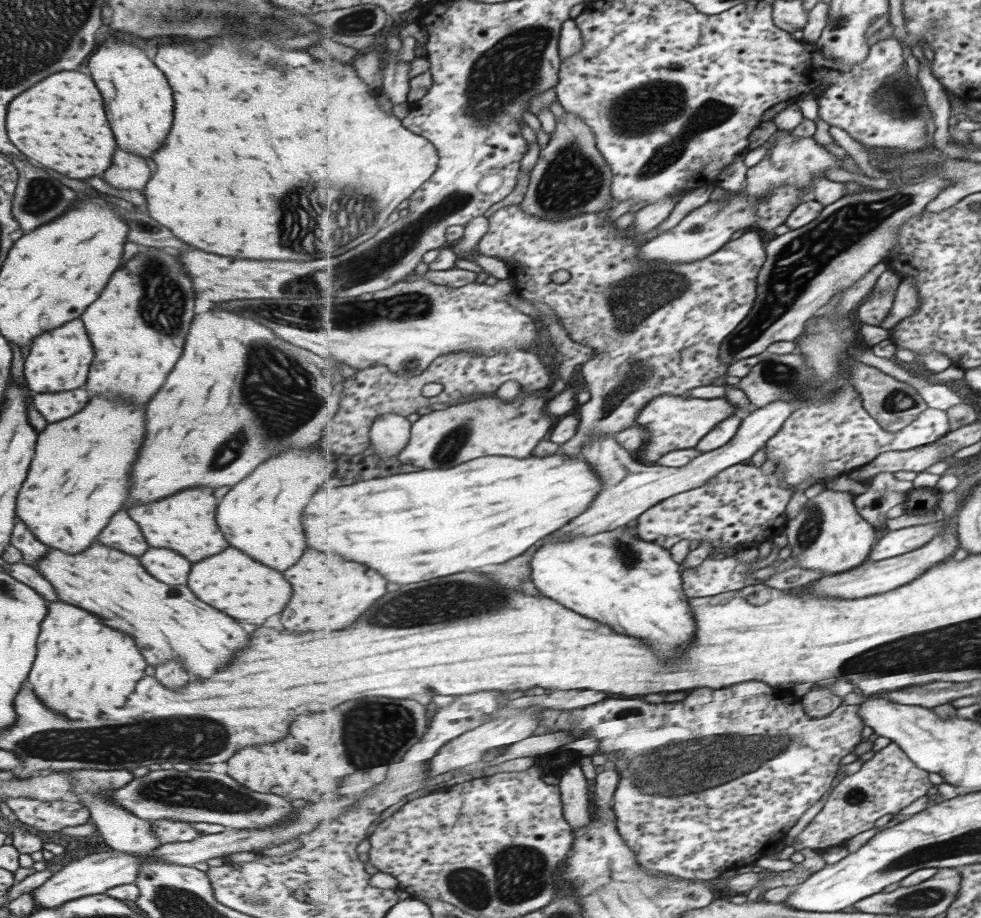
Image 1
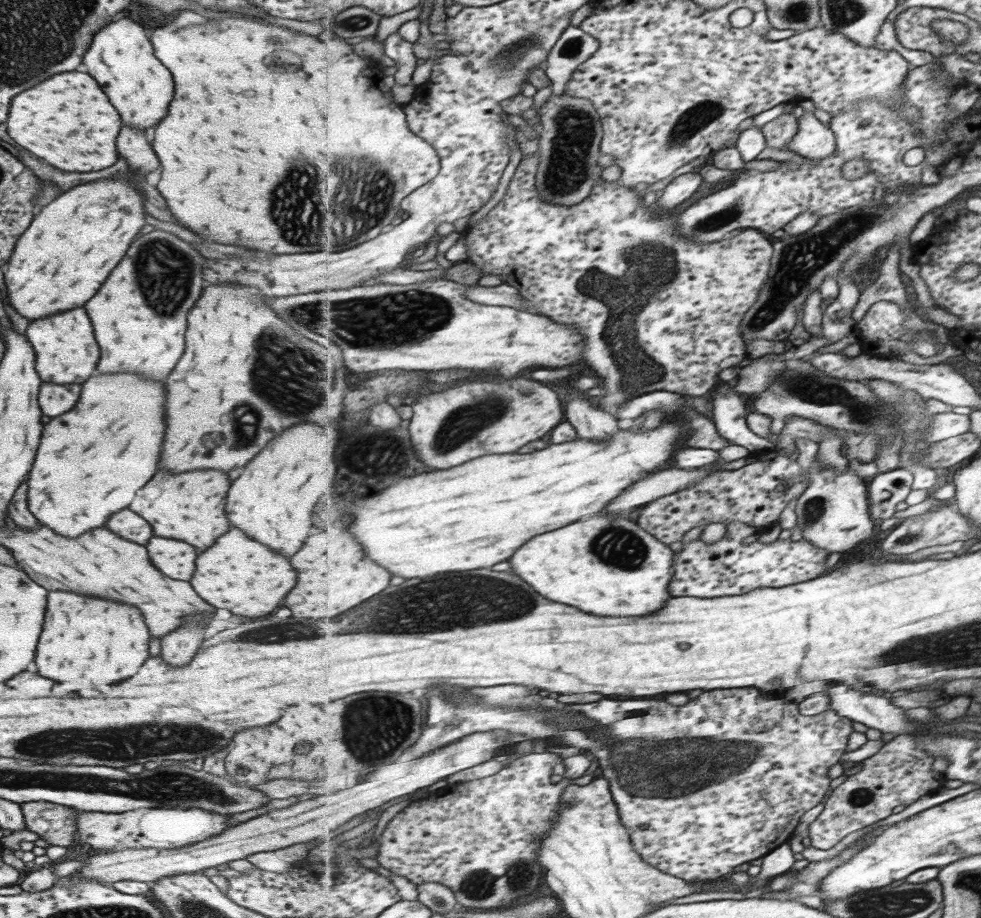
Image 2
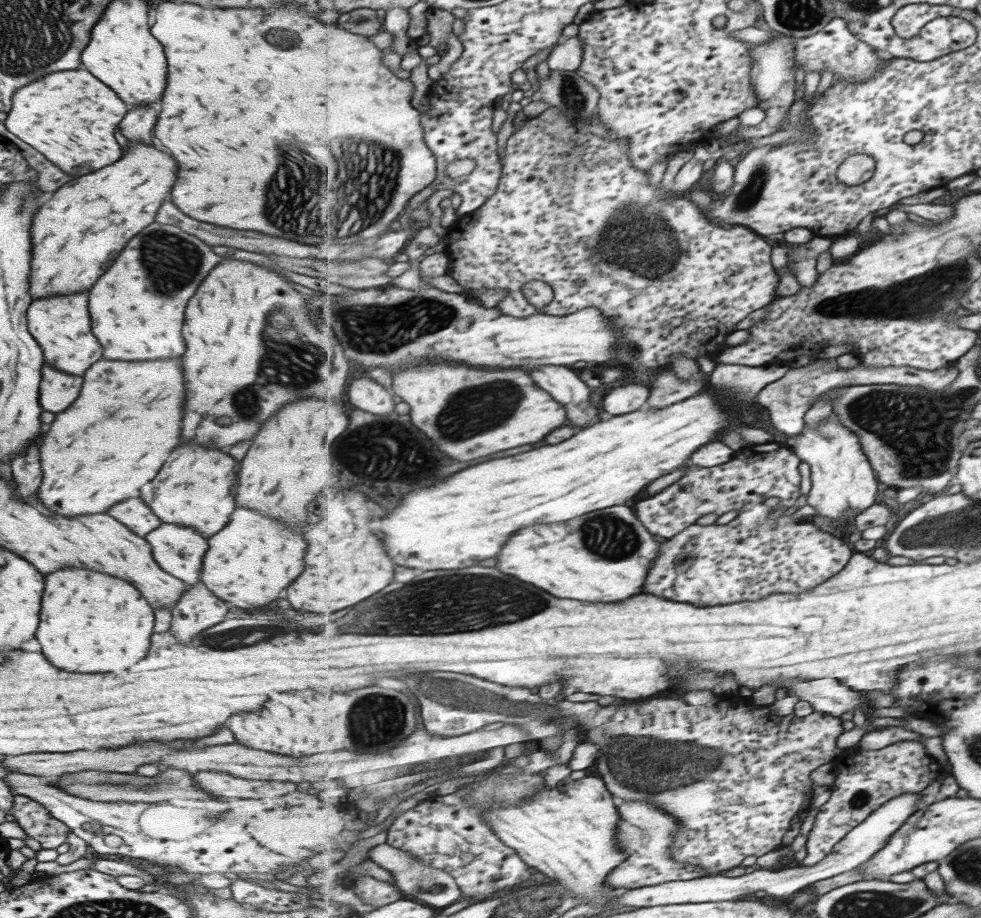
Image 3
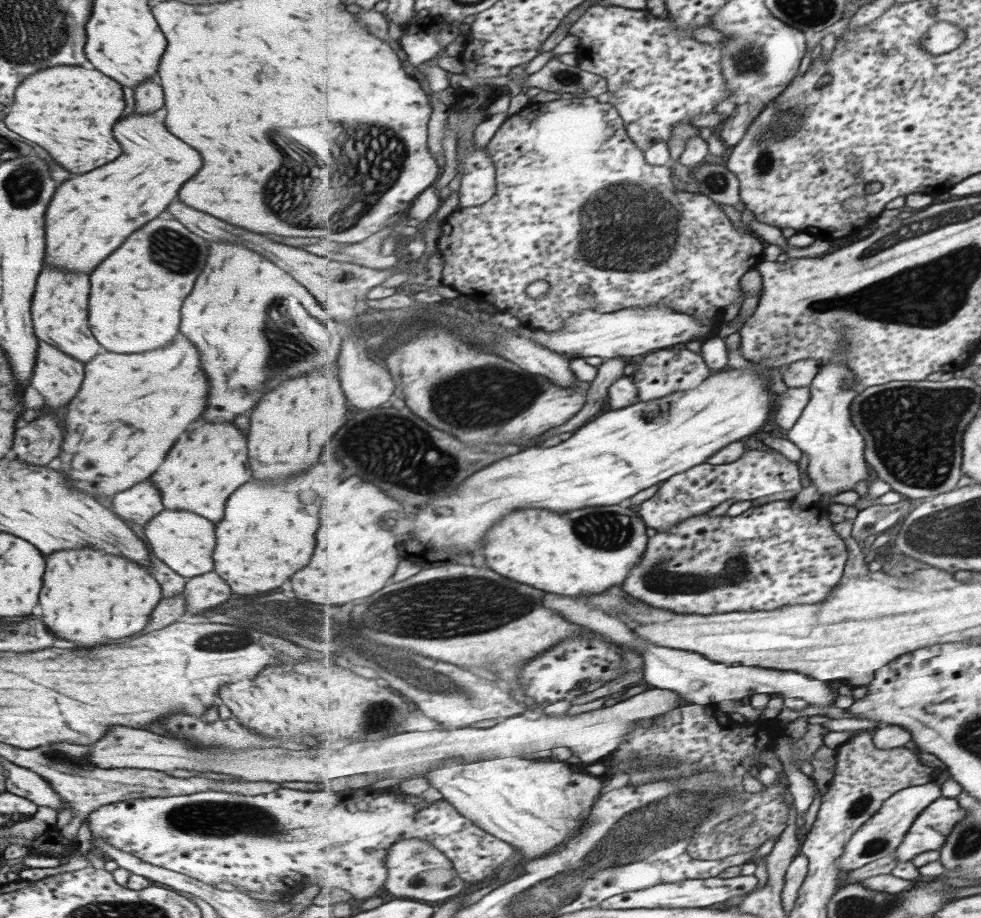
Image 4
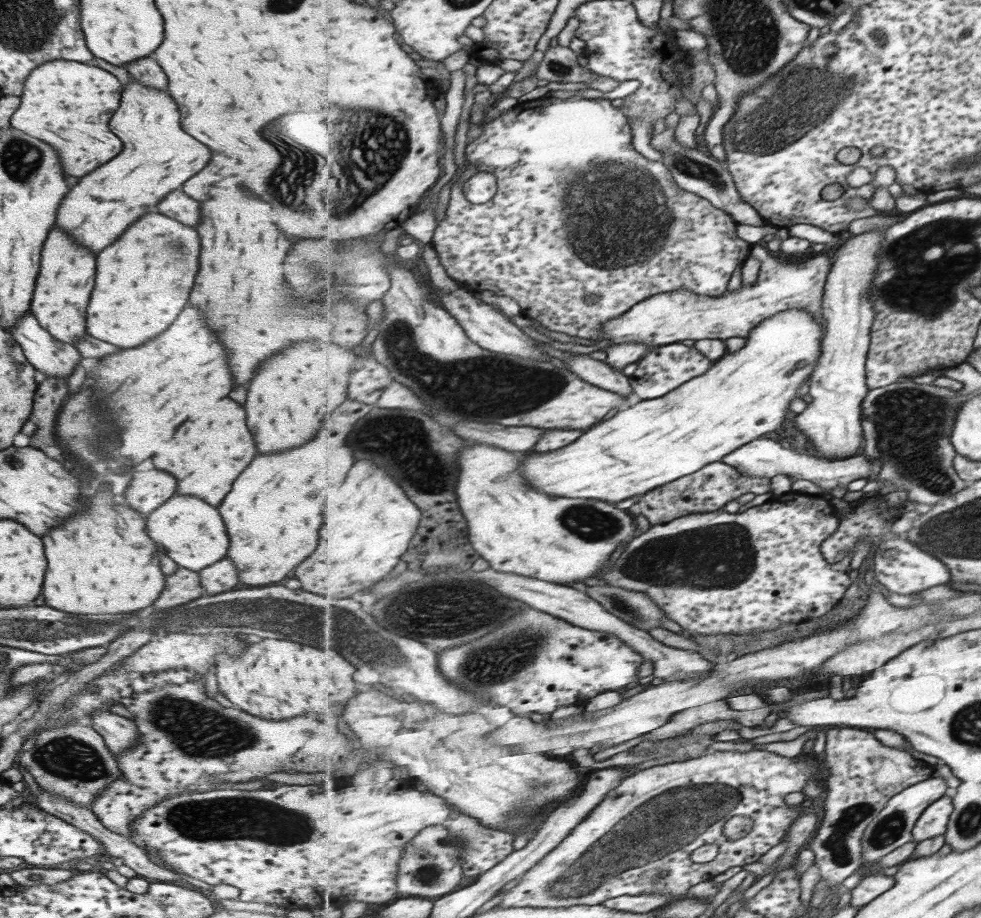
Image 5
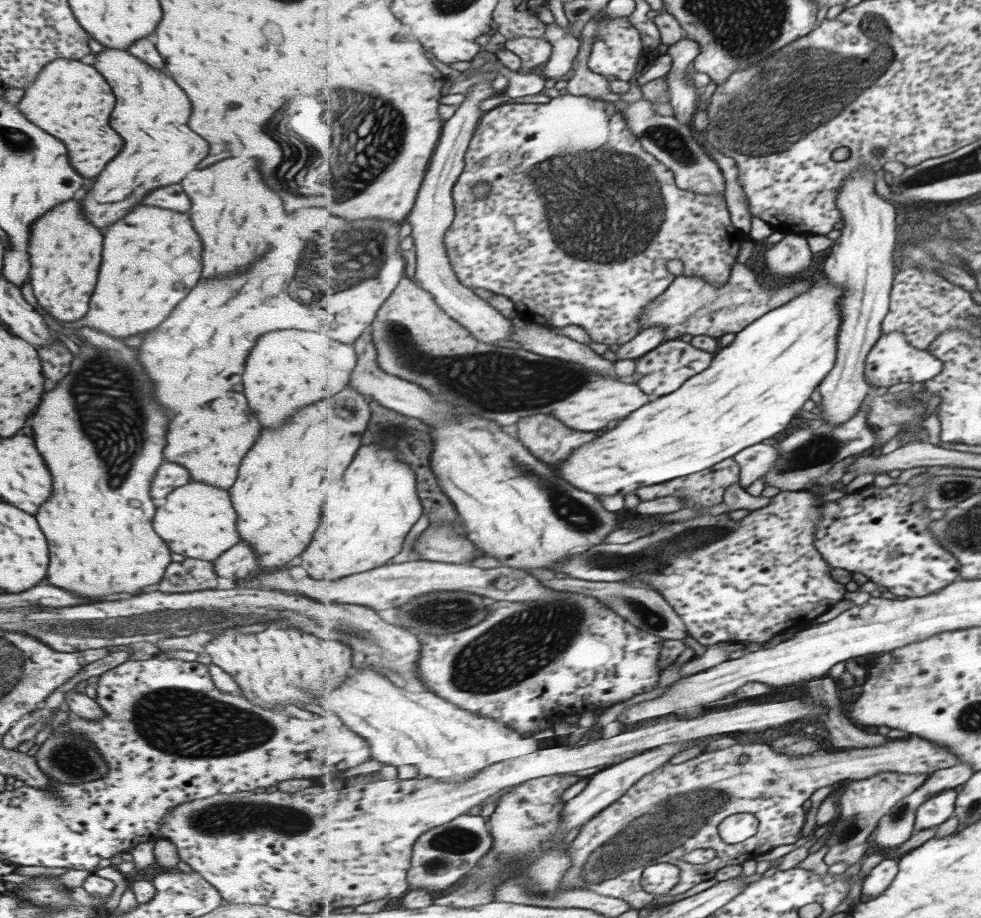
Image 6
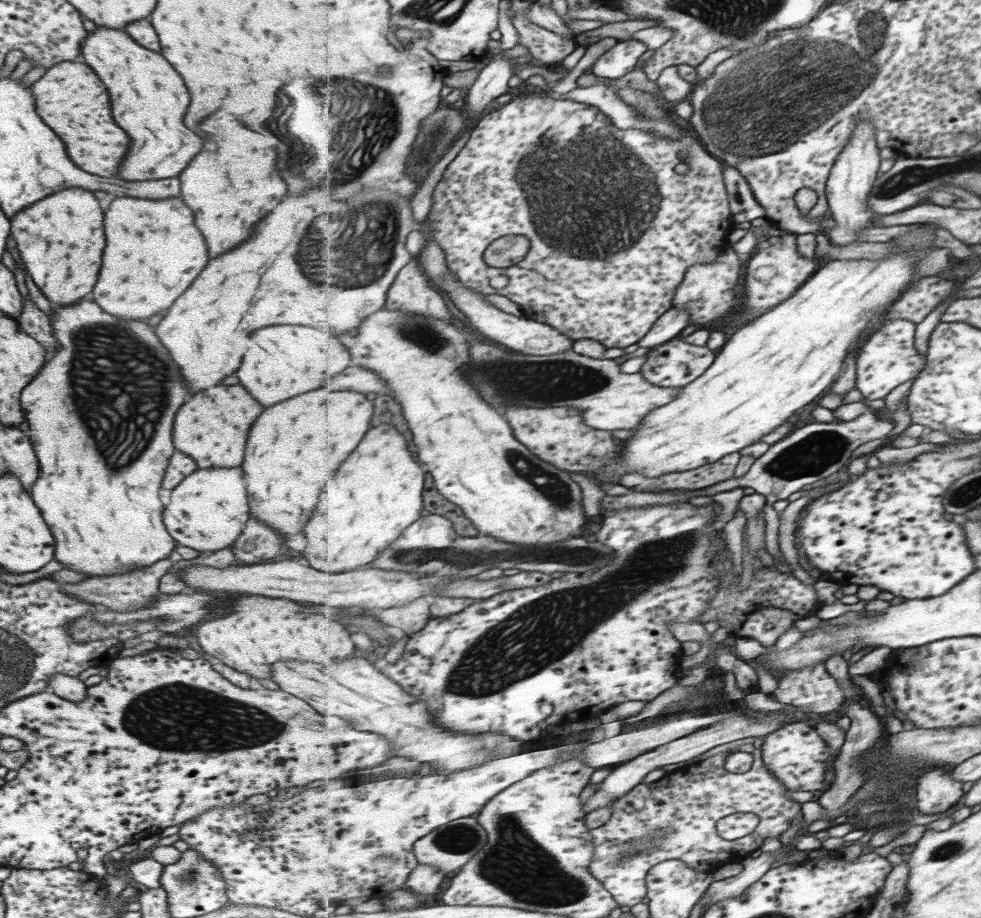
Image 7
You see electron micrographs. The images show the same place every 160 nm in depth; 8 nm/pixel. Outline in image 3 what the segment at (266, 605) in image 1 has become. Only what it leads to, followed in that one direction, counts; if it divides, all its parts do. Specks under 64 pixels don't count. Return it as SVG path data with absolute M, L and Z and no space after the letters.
M235 508L231 518L224 528L206 540L208 547L202 558L199 582L203 583L217 598L230 602L242 609L259 609L263 604L277 598L279 590L289 586L293 578L299 576L303 570L303 554L305 554L305 540L301 532L293 532L289 526L279 524L277 520L251 512L247 508Z

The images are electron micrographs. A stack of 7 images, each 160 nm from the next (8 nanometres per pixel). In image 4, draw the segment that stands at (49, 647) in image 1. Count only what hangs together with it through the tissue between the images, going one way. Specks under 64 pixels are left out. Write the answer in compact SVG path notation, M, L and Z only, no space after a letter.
M93 547L55 551L45 558L37 613L60 641L73 648L91 648L103 637L139 636L150 612L161 597L161 588L146 568L119 555L108 555Z

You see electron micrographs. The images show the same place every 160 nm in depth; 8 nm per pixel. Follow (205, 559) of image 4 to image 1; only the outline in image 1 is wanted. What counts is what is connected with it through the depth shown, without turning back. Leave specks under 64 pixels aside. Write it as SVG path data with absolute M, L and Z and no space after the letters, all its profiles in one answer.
M148 547L138 559L149 575L171 586L185 585L192 565L178 552L168 548Z

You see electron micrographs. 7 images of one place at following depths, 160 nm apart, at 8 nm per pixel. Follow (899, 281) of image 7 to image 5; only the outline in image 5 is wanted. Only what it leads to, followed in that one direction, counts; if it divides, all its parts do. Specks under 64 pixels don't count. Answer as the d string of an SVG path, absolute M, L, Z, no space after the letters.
M795 309L771 316L754 328L743 347L725 354L703 376L685 382L661 400L641 401L629 410L619 412L613 420L605 420L597 428L587 430L581 440L559 452L529 456L523 462L523 476L531 486L551 496L623 502L625 498L645 494L657 486L702 470L707 464L726 459L738 448L763 438L783 424L799 389L817 370L825 335L826 319L818 319L809 311Z

